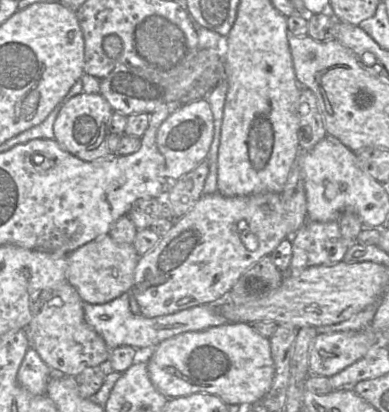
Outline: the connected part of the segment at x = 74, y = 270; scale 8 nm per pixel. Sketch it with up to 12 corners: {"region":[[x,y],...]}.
{"region":[[104,235],[67,256],[85,303],[131,291],[140,257]]}

